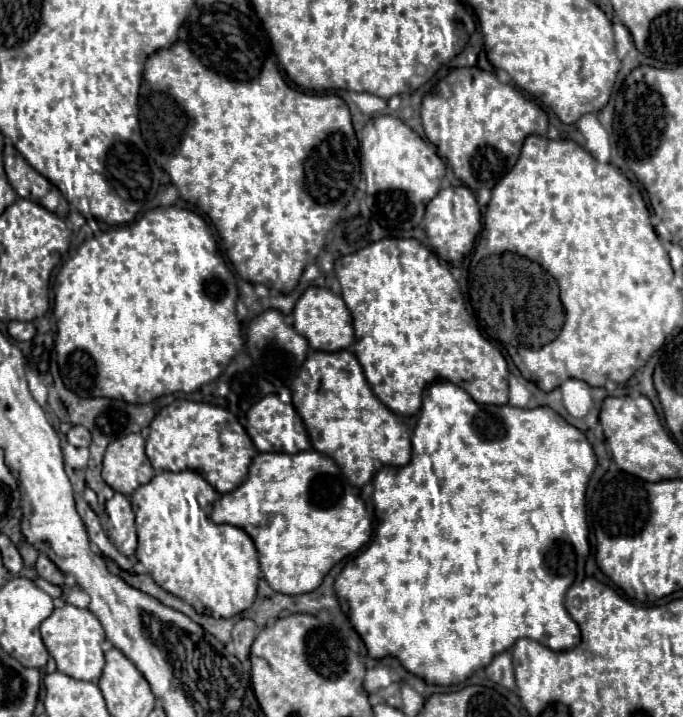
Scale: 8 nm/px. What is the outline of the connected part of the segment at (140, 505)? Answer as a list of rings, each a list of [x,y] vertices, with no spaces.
[[[192,470],[160,472],[148,484],[142,484],[132,496],[138,530],[136,558],[144,564],[144,568],[160,588],[184,600],[196,612],[208,614],[212,618],[232,618],[254,604],[256,586],[260,580],[260,564],[254,542],[250,540],[250,536],[246,536],[246,532],[242,532],[242,528],[230,524],[218,526],[212,522],[210,512],[214,500],[216,490],[198,472]]]

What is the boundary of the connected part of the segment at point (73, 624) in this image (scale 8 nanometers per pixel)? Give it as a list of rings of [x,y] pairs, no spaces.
[[[64,604],[62,608],[56,608],[42,624],[40,624],[40,636],[48,650],[48,654],[56,660],[56,666],[60,672],[76,678],[76,680],[98,680],[104,668],[104,628],[100,620],[84,608],[76,608],[72,604]]]

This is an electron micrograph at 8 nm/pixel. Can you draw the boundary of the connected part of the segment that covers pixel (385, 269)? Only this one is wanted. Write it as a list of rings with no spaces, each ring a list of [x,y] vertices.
[[[384,238],[354,254],[338,258],[334,268],[342,284],[342,298],[354,320],[354,354],[364,368],[370,388],[394,414],[416,414],[422,404],[424,386],[440,378],[466,388],[478,404],[508,404],[508,364],[502,352],[482,336],[476,320],[472,320],[464,306],[460,286],[449,266],[442,264],[434,252],[416,240],[402,242]]]

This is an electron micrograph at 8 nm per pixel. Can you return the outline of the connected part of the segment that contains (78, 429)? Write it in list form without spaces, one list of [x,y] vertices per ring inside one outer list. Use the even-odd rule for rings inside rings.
[[[72,426],[72,428],[68,430],[68,434],[66,434],[66,440],[68,440],[72,446],[76,446],[76,448],[88,446],[88,444],[90,444],[90,432],[88,432],[84,426]]]

